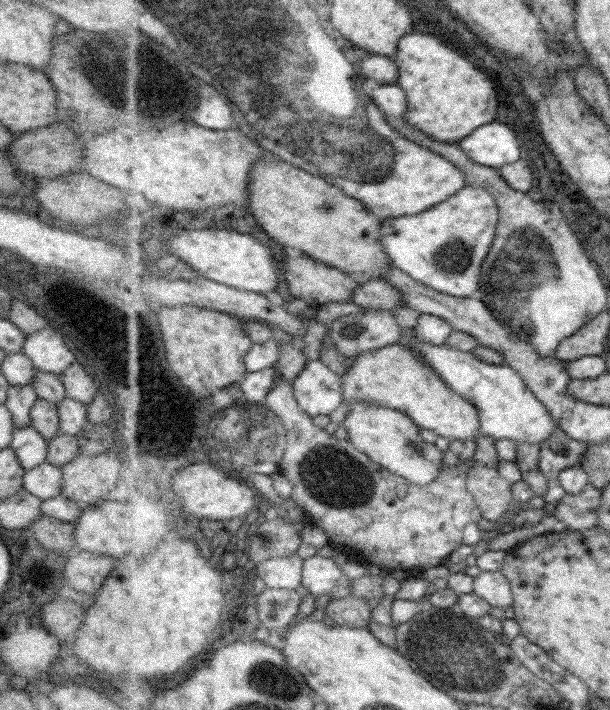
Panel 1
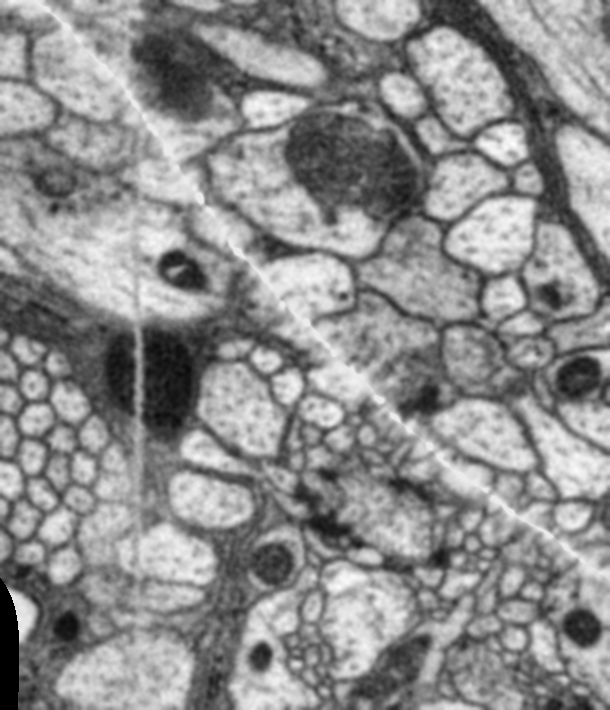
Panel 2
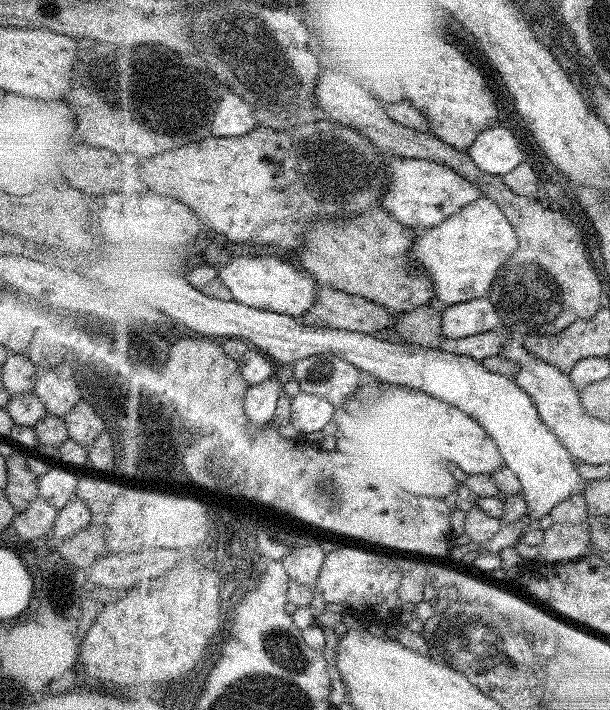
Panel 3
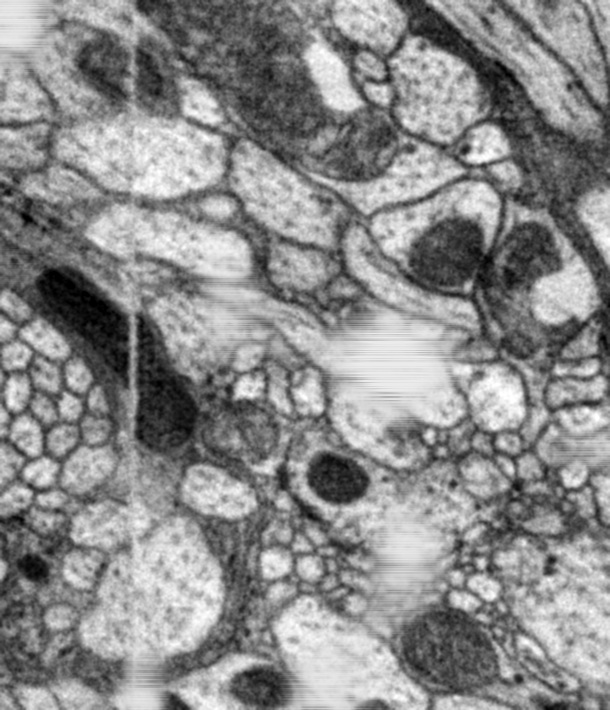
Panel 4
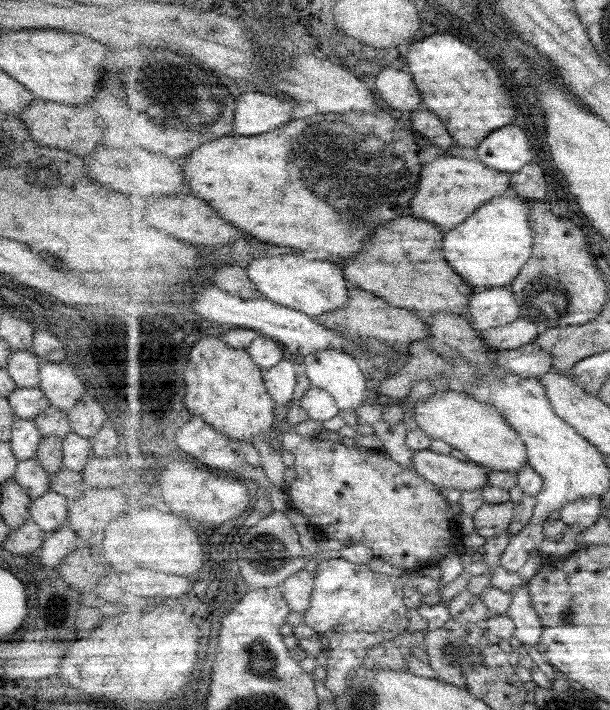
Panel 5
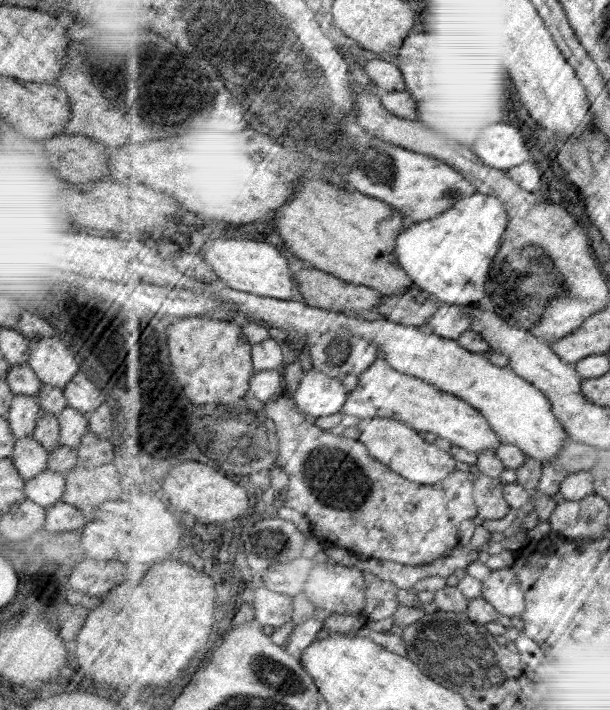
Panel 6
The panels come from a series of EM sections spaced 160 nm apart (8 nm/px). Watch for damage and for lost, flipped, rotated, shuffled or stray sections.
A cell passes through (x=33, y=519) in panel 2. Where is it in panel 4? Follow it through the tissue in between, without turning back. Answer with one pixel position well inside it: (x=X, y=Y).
(x=6, y=462)

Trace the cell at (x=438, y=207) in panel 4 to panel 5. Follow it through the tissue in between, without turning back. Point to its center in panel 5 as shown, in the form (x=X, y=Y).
(x=491, y=250)

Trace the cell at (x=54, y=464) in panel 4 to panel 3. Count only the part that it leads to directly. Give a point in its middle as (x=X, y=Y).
(x=57, y=487)

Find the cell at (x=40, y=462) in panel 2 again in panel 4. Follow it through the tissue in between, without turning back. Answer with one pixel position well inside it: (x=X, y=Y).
(x=17, y=388)

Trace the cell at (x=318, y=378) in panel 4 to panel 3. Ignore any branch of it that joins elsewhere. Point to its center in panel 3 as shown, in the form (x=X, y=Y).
(x=311, y=414)

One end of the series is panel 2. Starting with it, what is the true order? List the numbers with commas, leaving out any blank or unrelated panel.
2, 5, 3, 6, 1, 4

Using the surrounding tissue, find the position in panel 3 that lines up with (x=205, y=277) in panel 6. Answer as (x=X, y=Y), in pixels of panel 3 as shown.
(x=195, y=286)

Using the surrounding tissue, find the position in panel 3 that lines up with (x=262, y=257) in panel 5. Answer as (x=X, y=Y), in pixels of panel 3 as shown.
(x=252, y=266)

